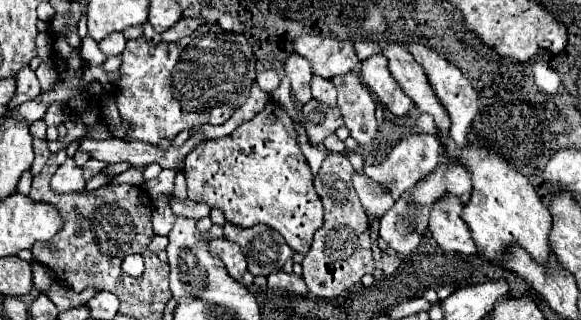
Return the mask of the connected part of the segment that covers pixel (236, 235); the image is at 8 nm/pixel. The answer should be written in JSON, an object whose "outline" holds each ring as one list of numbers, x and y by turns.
{"outline":[[226,221,224,237,242,247,242,253,248,261,248,271,256,275,272,275,282,271,284,263,294,255,282,235,266,225,256,225,250,229,236,227]]}

